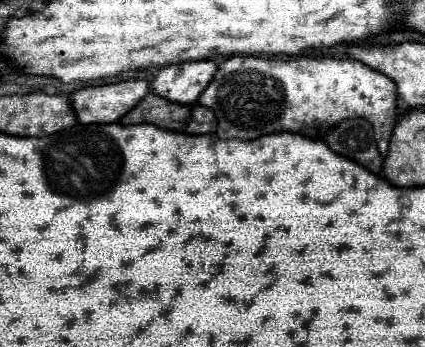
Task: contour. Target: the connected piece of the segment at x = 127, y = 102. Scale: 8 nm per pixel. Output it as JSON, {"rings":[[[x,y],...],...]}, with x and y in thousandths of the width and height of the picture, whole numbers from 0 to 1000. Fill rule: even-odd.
{"rings":[[[341,228],[219,245],[167,274],[186,354],[275,354],[351,268]]]}

